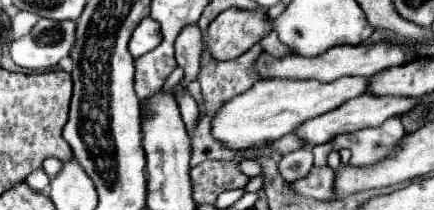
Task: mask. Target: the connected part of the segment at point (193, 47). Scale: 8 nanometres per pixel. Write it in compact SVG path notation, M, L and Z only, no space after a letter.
M196 23L184 27L176 37L176 61L184 69L184 81L180 83L184 87L196 79L202 61L202 31Z

